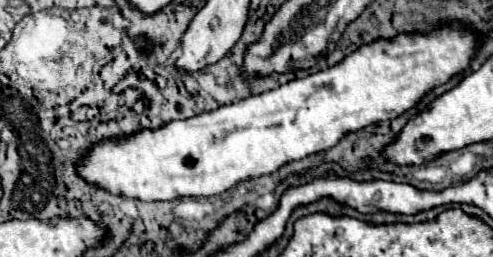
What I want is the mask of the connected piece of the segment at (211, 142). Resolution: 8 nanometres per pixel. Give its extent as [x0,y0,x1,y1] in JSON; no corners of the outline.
[79,24,477,202]

